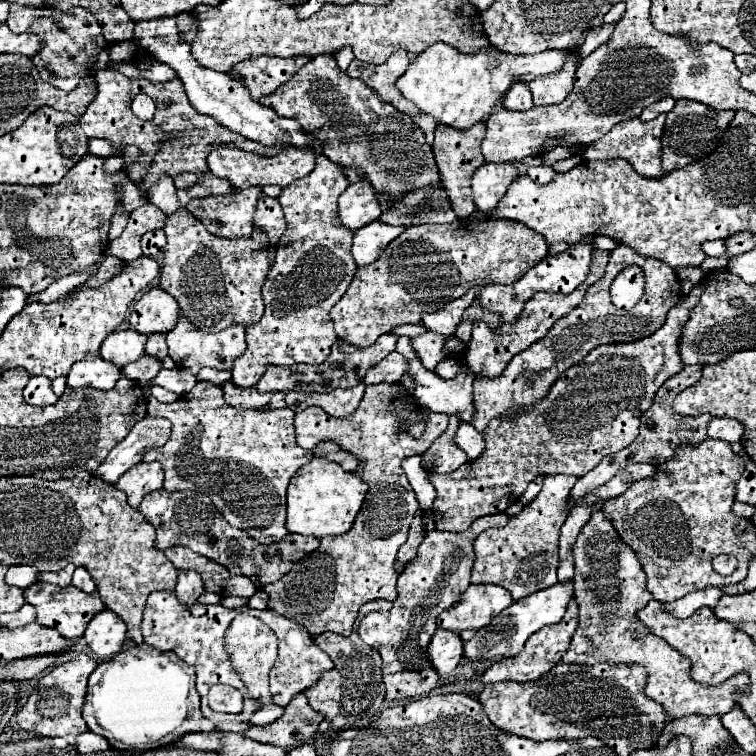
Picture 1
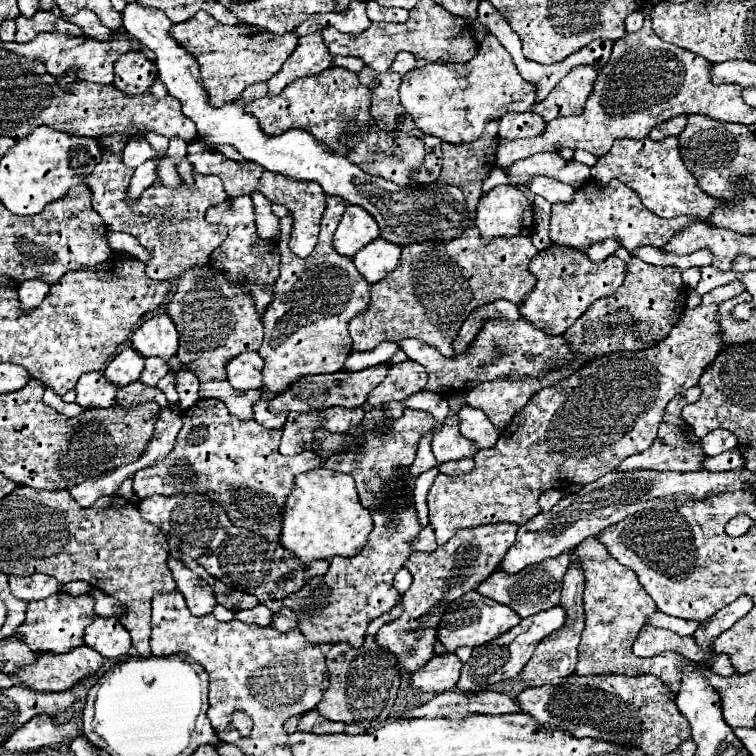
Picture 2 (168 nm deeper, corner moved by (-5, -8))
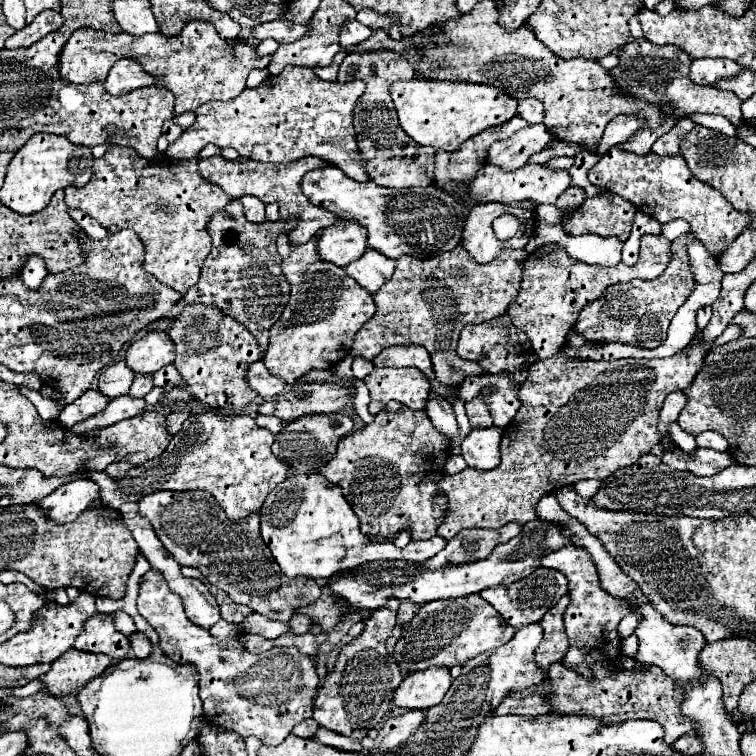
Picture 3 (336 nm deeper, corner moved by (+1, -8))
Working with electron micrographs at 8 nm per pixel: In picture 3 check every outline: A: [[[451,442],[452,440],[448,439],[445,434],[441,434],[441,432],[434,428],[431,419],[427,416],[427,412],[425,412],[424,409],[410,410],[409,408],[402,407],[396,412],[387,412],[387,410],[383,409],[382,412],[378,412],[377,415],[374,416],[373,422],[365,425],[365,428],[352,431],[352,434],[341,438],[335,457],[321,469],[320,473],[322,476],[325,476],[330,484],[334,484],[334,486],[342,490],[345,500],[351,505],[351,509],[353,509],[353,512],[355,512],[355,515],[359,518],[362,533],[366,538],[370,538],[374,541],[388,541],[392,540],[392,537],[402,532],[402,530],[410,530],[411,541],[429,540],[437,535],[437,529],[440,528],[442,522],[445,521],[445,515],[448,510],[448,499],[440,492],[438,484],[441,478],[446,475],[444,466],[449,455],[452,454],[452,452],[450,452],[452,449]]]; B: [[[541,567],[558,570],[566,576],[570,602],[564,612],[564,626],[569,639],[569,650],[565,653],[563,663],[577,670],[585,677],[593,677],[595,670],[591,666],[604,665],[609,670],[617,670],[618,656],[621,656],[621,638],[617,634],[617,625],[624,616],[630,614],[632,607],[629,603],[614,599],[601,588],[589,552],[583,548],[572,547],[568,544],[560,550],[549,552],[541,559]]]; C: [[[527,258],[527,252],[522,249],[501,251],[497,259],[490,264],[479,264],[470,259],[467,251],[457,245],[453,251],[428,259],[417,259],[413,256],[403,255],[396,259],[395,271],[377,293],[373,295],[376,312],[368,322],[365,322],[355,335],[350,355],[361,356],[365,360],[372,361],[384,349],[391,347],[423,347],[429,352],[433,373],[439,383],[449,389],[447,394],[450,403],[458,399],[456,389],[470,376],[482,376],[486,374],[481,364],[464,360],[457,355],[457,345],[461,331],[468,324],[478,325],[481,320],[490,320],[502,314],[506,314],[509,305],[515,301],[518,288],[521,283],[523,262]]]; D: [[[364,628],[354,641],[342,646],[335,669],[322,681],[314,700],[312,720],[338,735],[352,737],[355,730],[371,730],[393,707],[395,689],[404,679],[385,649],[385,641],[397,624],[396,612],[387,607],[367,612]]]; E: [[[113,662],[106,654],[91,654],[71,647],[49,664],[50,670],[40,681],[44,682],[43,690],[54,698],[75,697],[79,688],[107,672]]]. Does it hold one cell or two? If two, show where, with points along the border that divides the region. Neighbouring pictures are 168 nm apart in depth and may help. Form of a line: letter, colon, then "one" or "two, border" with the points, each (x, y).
A: one
B: one
C: one
D: one
E: one

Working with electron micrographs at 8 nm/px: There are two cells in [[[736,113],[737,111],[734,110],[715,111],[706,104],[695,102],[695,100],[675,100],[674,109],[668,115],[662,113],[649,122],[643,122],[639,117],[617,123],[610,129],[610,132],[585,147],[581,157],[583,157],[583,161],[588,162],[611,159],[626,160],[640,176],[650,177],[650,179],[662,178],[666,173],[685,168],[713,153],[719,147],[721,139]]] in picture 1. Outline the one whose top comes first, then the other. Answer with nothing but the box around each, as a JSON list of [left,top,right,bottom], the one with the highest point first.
[[662,100,737,173],[581,113,667,179]]

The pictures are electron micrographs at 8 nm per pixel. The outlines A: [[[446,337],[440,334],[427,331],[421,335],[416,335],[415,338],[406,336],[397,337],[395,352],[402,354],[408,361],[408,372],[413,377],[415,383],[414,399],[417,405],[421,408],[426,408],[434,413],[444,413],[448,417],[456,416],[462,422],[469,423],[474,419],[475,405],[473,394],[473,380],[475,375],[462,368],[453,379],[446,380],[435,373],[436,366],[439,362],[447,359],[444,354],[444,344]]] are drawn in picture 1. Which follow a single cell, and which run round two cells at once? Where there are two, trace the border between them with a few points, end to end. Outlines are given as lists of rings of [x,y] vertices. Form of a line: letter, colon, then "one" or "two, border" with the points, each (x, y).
A: two, border (411, 339), (410, 344), (417, 355), (417, 359), (434, 372)

